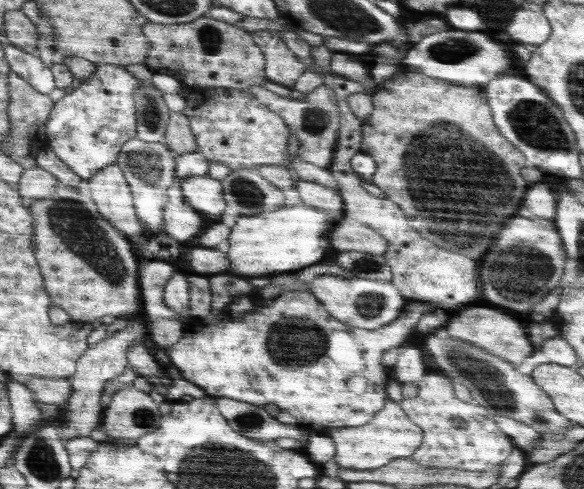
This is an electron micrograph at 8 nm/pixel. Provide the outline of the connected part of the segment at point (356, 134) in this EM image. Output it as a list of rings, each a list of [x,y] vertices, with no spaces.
[[[333,72],[325,76],[323,84],[334,90],[339,106],[341,118],[339,139],[332,163],[328,168],[335,180],[338,180],[340,194],[344,198],[345,216],[378,230],[380,236],[384,236],[388,240],[390,246],[386,249],[384,258],[391,268],[391,281],[407,301],[429,302],[434,307],[450,313],[469,306],[470,302],[474,302],[476,296],[481,296],[480,288],[478,288],[479,262],[468,256],[454,254],[438,245],[434,246],[433,242],[420,238],[420,234],[414,228],[410,228],[404,212],[394,202],[390,202],[386,198],[374,198],[372,194],[368,194],[366,190],[360,188],[360,178],[362,177],[358,173],[354,173],[350,167],[353,156],[361,147],[360,135],[363,122],[350,110],[346,98],[350,94],[365,94],[366,88]]]

